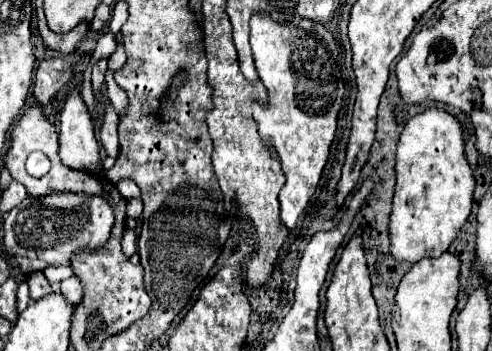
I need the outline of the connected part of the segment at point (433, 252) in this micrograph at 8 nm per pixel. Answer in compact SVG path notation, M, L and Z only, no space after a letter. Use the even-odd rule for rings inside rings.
M426 109L412 117L396 147L396 191L390 213L390 253L398 263L414 265L422 257L440 257L466 223L472 209L474 175L464 157L462 125L444 109Z

